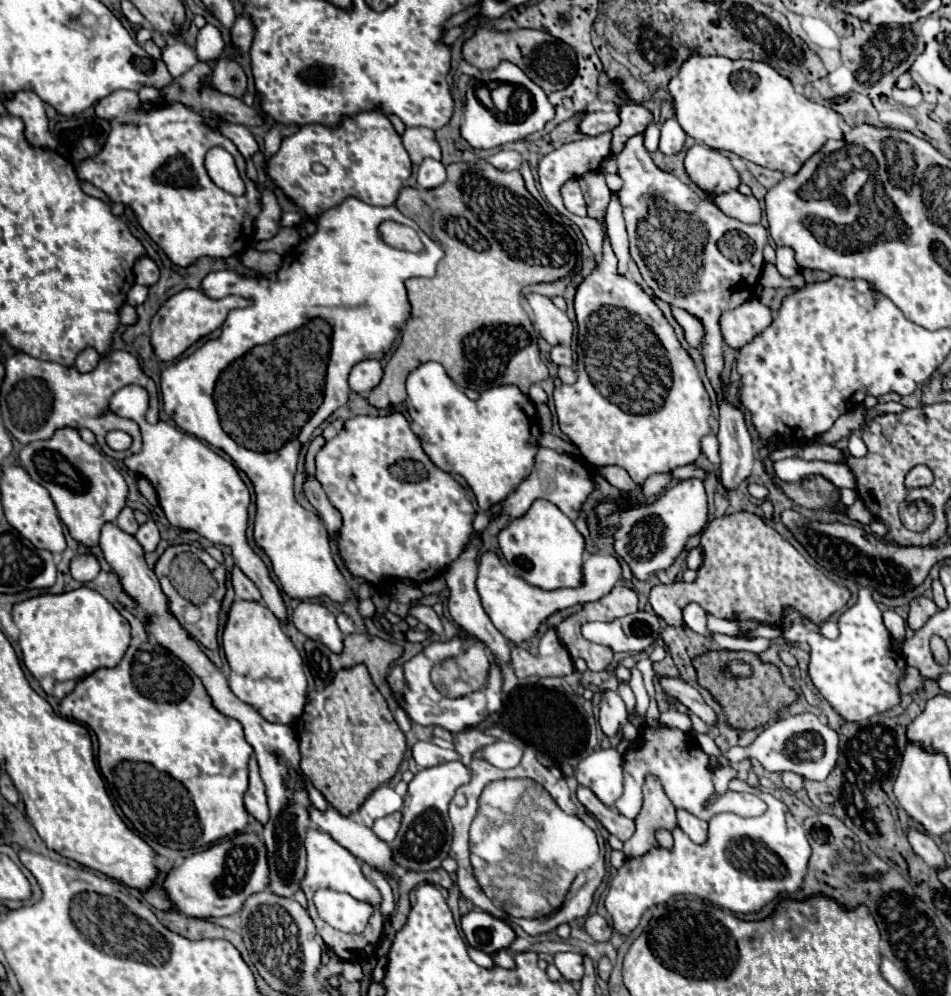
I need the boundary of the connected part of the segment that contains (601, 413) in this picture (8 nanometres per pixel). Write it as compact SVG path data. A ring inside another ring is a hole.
M606 240L602 260L578 286L574 300L578 318L578 378L574 384L560 384L554 390L554 404L562 432L590 464L622 466L636 484L642 484L652 474L692 464L700 456L700 440L710 430L710 398L664 312L636 282L618 276L616 264L618 260Z

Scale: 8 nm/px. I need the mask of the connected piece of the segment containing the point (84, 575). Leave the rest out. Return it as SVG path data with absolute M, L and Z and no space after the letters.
M78 556L72 560L72 566L70 566L70 574L74 580L78 582L90 582L98 576L100 572L100 564L94 556Z

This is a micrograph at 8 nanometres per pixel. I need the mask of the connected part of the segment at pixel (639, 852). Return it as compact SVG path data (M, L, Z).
M648 776L644 782L644 802L642 810L634 818L634 824L636 832L630 840L624 842L624 854L628 858L638 858L658 848L660 844L656 840L656 830L672 832L678 826L674 804L662 792L658 780L654 780L652 776Z

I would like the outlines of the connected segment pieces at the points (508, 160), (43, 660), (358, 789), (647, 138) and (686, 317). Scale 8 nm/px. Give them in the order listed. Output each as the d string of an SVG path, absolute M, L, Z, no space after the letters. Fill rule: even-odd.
M500 150L496 154L490 154L484 158L498 170L518 170L522 164L522 156L516 150Z
M78 588L64 594L44 594L30 598L26 602L20 602L12 610L14 624L20 630L20 648L22 648L22 660L26 668L40 680L42 688L48 694L56 694L54 686L68 682L68 680L82 680L96 672L98 668L114 668L120 664L128 644L130 644L130 624L126 618L120 616L120 612L96 590L90 588Z
M364 664L340 670L334 676L332 684L328 684L324 690L310 692L304 714L294 722L294 730L300 740L302 772L308 776L314 788L324 794L330 806L344 816L350 816L354 810L358 810L366 796L370 796L370 792L374 792L380 784L386 784L398 772L398 766L406 752L404 734L398 728L392 712L388 710L386 700L372 684Z
M650 124L650 128L644 132L644 148L648 152L656 152L658 150L658 138L660 138L658 124Z
M672 308L672 314L678 320L678 324L684 328L688 344L692 348L700 350L700 344L702 344L702 338L704 338L704 324L700 322L700 318L696 318L694 314L688 314L682 308Z

